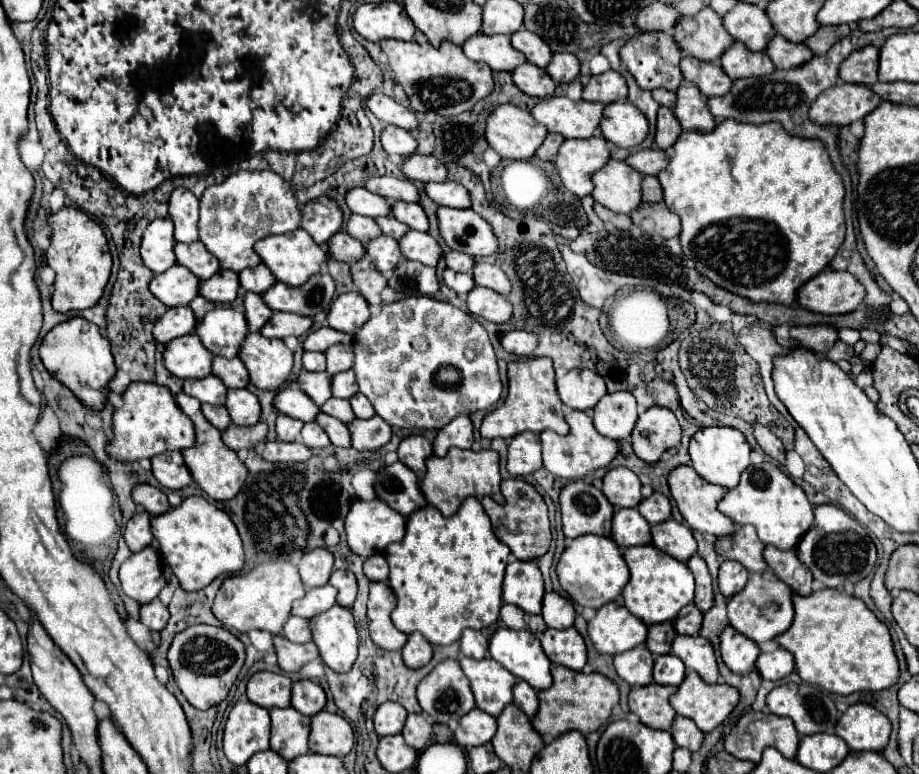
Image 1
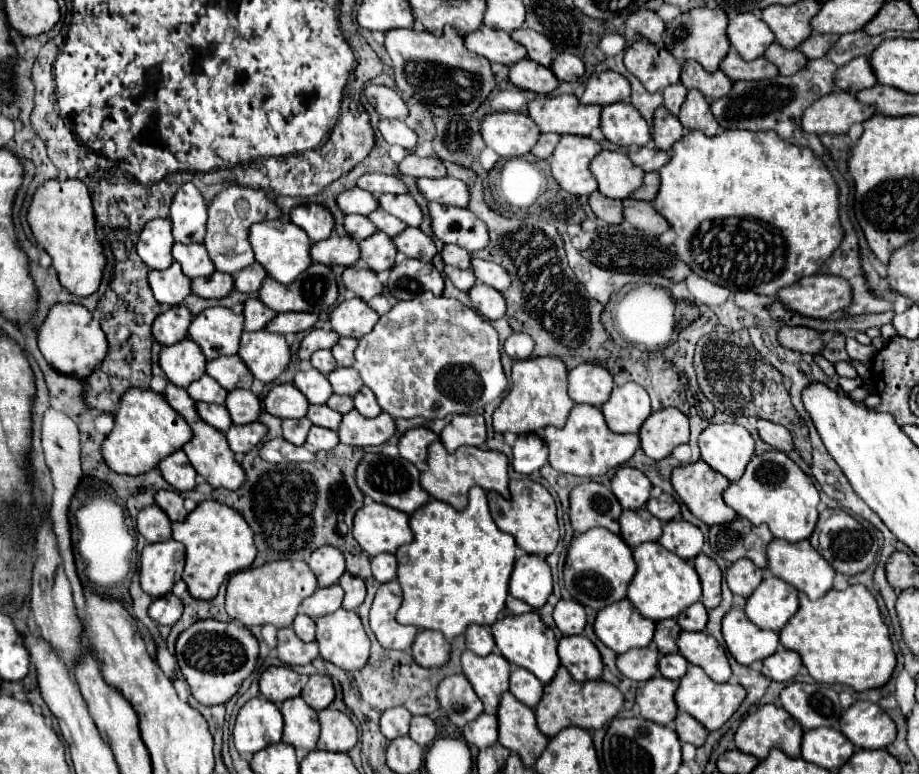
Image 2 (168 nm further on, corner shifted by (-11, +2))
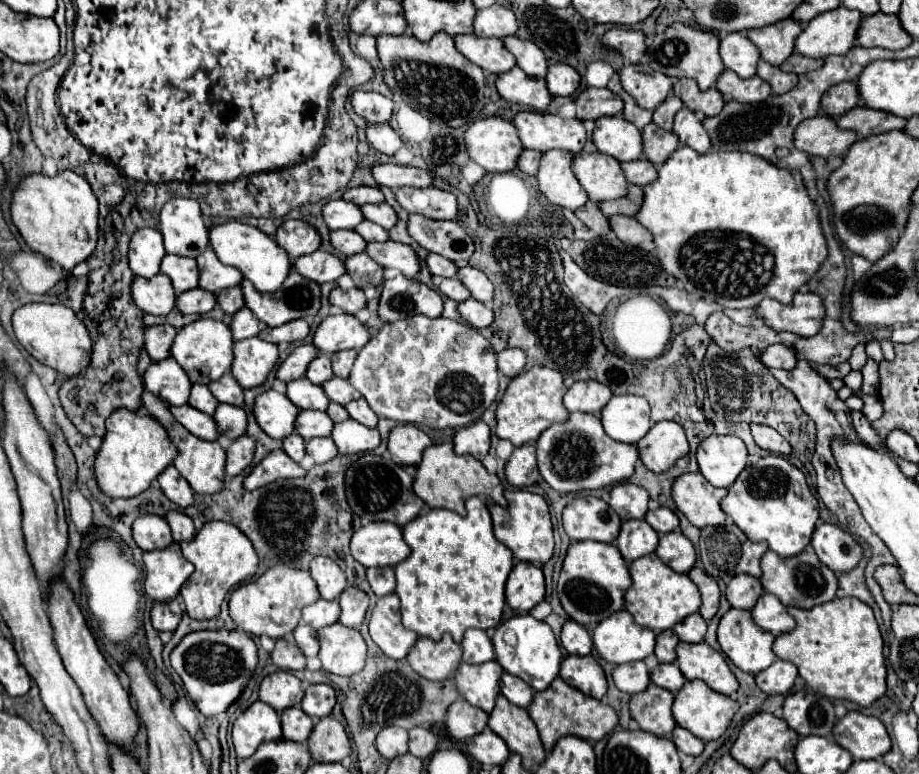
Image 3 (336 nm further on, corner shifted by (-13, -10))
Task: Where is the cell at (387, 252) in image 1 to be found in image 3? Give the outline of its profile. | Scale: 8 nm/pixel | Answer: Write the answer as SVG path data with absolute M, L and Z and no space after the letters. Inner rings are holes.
M366 252L350 256L346 260L346 268L358 288L380 286L384 282L384 268L378 266Z

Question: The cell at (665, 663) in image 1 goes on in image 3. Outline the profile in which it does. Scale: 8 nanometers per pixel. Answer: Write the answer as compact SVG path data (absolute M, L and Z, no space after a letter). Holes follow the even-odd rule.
M672 662L672 664L658 664L658 666L652 670L650 678L652 678L652 682L654 682L656 686L666 688L666 690L670 690L672 694L676 694L676 692L682 688L682 684L686 682L686 678L684 678L684 674L678 670L678 664L676 664L676 662Z

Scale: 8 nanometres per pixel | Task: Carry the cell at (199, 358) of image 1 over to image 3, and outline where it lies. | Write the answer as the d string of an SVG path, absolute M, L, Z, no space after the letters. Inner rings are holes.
M166 358L162 362L154 362L146 374L142 376L144 388L166 398L172 406L182 406L188 402L190 396L190 378L174 358Z

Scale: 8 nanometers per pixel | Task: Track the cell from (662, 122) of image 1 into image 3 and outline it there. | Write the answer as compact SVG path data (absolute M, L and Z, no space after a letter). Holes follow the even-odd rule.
M654 122L642 130L642 138L644 138L644 154L656 168L662 166L662 162L666 162L666 158L680 144L678 136L674 132L666 132L666 130L658 128Z

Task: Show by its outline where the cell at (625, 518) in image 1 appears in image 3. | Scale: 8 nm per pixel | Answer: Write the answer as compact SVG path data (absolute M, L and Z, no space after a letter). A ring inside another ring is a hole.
M626 520L622 524L616 546L620 548L624 560L630 564L658 548L658 532L646 520Z

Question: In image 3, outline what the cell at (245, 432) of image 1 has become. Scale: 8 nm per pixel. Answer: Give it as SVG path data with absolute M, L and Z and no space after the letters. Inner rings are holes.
M244 434L242 438L236 438L226 450L226 454L228 454L226 474L232 478L232 476L240 474L244 468L248 468L254 458L254 452L256 452L256 440L252 436Z

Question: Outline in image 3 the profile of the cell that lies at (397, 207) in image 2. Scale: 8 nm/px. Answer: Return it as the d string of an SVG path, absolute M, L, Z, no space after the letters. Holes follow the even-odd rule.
M382 202L382 204L366 204L366 206L362 206L362 214L364 214L366 220L376 222L376 224L384 226L386 230L396 226L396 222L398 222L398 214L386 202Z

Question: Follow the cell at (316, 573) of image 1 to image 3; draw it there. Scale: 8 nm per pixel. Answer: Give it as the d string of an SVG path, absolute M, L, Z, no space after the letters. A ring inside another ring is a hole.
M316 556L310 562L310 574L314 582L318 584L320 596L324 600L336 600L342 594L342 590L346 588L346 576L332 558Z

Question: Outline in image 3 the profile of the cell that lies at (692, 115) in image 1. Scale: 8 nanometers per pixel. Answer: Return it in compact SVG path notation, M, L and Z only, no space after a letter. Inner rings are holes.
M682 108L676 114L674 132L680 138L680 144L686 144L686 146L690 146L692 150L696 150L700 154L704 154L704 152L710 150L710 136L706 134L700 118L692 110Z

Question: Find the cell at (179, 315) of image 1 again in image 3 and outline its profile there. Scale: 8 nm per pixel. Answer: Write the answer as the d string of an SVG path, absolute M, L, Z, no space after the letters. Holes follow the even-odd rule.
M166 324L146 328L144 346L146 346L146 350L154 362L170 356L170 346L174 344L176 334L178 334L178 330L174 330L174 326L166 326Z

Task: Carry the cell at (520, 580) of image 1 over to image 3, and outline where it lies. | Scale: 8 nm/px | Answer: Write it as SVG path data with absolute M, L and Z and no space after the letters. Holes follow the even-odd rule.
M518 562L506 582L506 602L518 612L530 612L544 600L544 574L536 564Z

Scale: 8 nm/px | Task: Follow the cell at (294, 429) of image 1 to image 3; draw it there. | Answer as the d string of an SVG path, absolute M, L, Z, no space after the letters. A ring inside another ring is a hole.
M296 432L284 438L284 452L294 460L294 462L302 462L304 454L306 454L306 440L300 438Z

